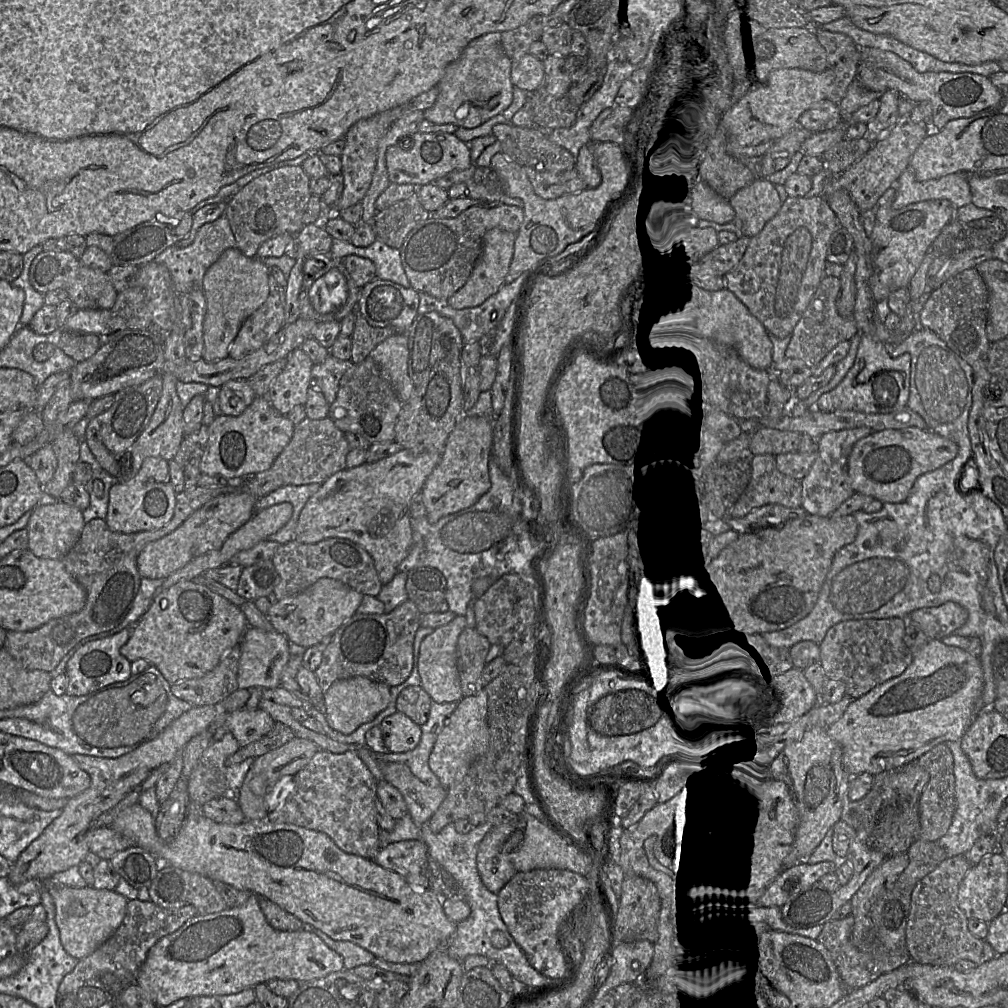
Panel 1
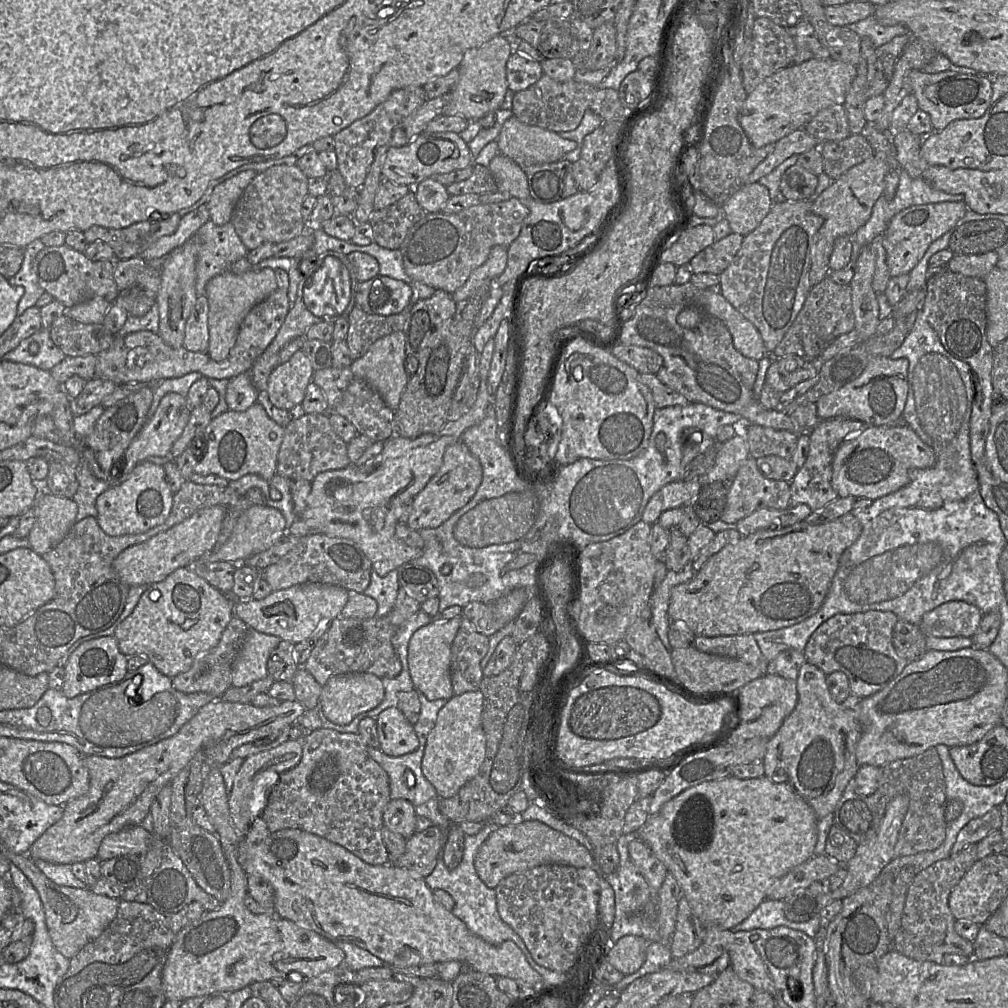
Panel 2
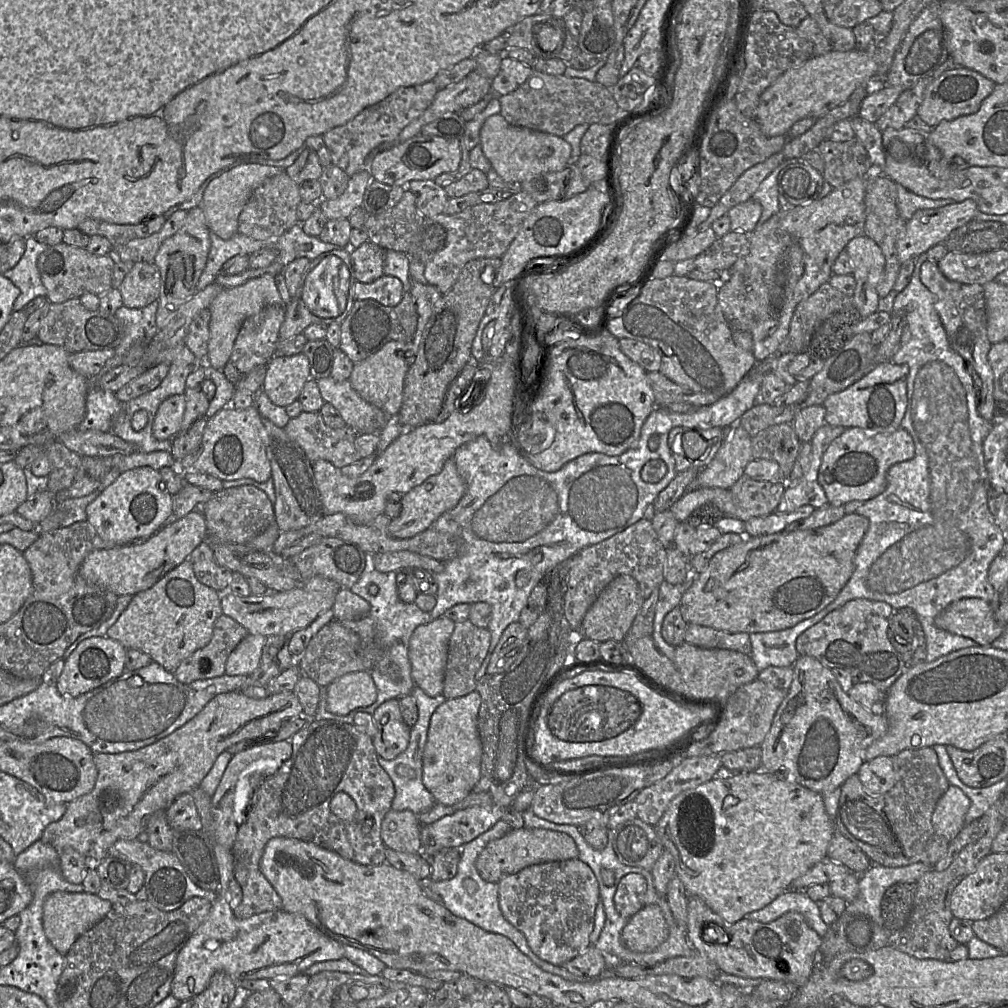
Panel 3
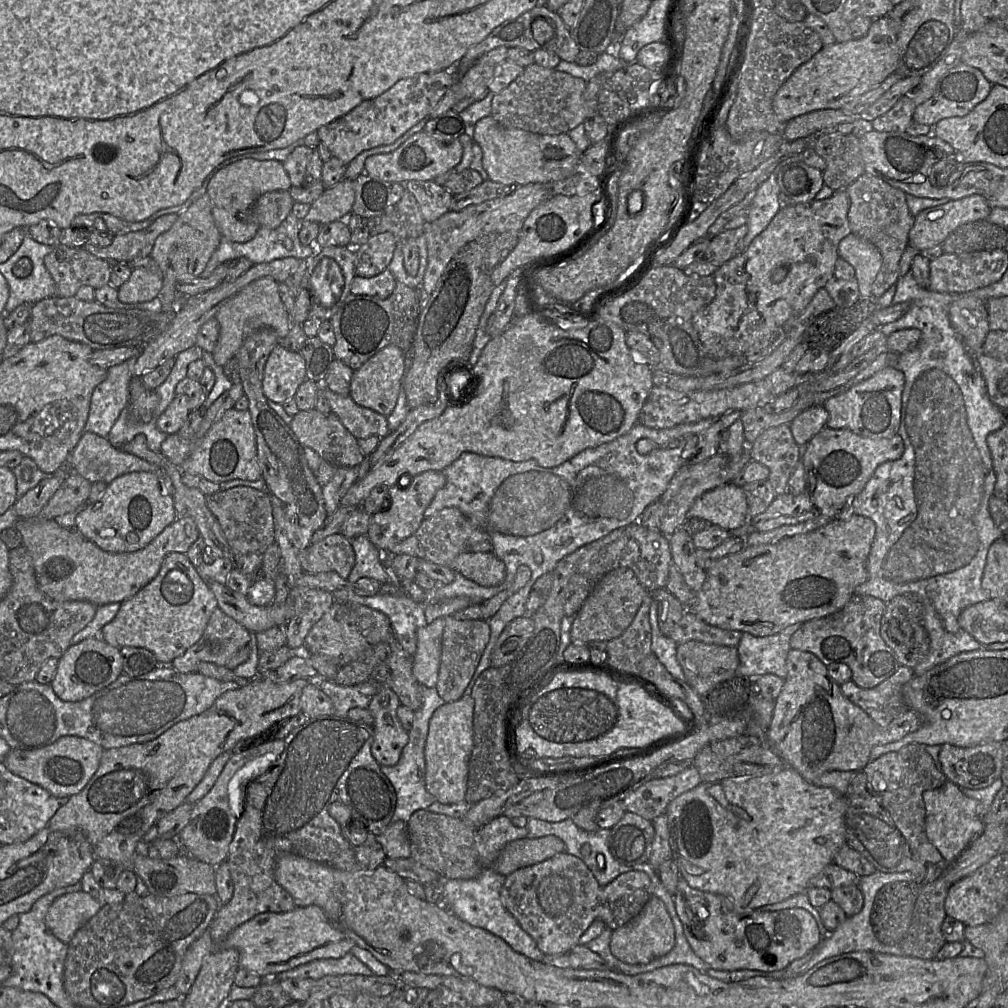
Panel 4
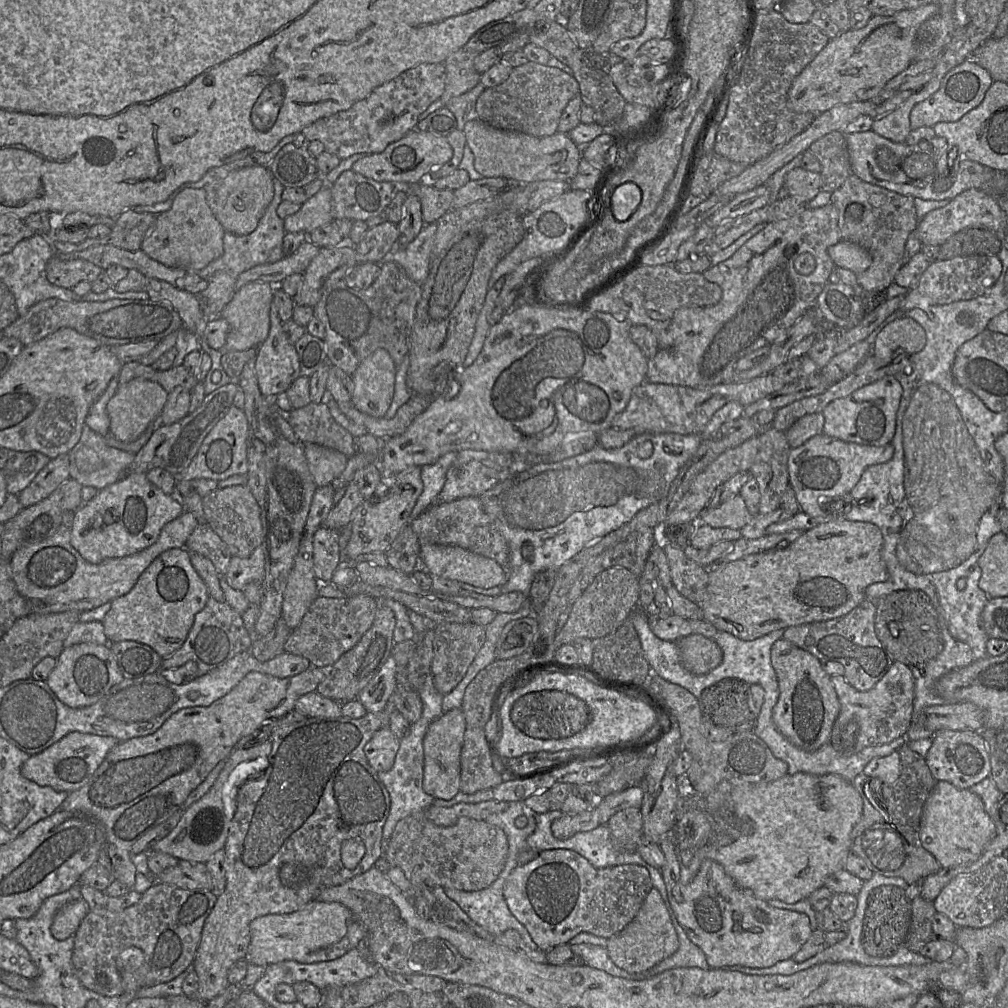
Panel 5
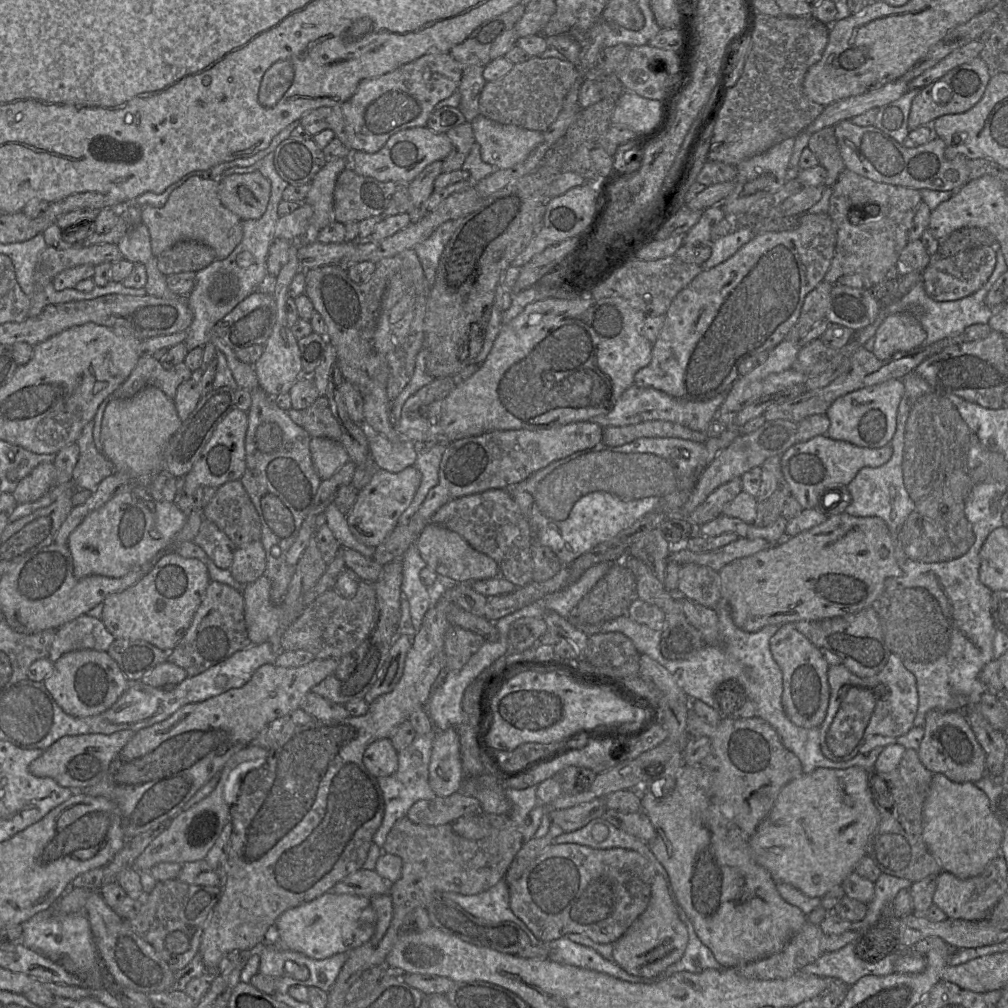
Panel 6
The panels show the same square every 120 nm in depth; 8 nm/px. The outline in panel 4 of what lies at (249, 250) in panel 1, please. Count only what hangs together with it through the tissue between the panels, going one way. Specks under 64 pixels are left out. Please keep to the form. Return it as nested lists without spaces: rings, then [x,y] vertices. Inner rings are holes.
[[[289,190],[267,192],[258,197],[249,212],[239,213],[239,218],[274,229],[291,213],[294,202]]]

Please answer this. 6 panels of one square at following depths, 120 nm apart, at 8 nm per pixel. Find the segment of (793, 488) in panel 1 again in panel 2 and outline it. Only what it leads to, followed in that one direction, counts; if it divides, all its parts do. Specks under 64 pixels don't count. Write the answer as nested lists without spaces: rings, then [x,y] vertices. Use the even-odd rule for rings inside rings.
[[[749,457],[732,480],[720,520],[736,524],[760,508],[787,509],[790,496],[789,482],[766,478],[759,471],[756,459]]]

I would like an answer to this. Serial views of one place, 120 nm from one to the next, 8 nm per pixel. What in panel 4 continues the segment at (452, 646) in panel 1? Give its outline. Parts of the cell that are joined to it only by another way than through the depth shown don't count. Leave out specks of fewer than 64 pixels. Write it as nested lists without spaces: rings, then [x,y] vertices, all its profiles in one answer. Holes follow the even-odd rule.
[[[444,617],[417,630],[417,647],[413,656],[412,671],[418,683],[436,687],[441,660]]]

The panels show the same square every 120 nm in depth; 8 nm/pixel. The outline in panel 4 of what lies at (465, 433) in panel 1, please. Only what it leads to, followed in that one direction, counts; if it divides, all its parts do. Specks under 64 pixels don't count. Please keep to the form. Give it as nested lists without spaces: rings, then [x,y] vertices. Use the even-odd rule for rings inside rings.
[[[429,470],[411,477],[407,487],[396,485],[389,487],[390,505],[386,510],[371,514],[366,536],[370,542],[387,552],[389,546],[412,535],[425,518],[424,512],[433,500],[436,492],[446,484],[446,477],[442,471]]]

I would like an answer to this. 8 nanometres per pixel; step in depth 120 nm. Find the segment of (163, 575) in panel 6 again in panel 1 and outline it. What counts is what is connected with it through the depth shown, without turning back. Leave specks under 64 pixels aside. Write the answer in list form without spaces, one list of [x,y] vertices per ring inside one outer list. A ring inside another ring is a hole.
[[[182,580],[154,596],[120,652],[130,662],[146,660],[172,685],[213,670],[231,648],[240,644],[248,627],[239,607],[198,580]]]

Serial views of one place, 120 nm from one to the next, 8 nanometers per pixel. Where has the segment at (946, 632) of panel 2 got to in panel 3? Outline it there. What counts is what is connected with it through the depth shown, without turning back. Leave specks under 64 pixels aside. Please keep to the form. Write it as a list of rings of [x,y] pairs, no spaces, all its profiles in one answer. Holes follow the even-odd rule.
[[[964,598],[945,607],[934,619],[936,627],[972,639],[979,646],[989,646],[1004,630],[1005,625],[998,623],[991,605],[978,598]]]

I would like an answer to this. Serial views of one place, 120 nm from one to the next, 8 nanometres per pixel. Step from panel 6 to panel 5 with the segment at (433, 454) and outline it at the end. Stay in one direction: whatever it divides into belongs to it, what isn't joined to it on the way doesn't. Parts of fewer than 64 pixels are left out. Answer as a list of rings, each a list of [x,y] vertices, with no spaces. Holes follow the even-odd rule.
[[[449,452],[441,456],[434,464],[421,467],[423,491],[412,510],[411,519],[415,519],[426,509],[432,507],[445,484],[447,470],[455,460],[457,453]]]

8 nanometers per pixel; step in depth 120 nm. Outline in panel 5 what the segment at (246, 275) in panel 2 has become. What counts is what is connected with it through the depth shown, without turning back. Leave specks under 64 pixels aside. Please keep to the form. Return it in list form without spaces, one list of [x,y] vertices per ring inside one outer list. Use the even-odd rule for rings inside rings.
[[[252,282],[235,293],[220,314],[230,326],[226,343],[222,349],[219,349],[222,353],[258,349],[266,341],[270,333],[270,311],[275,291],[276,286],[269,282]]]

